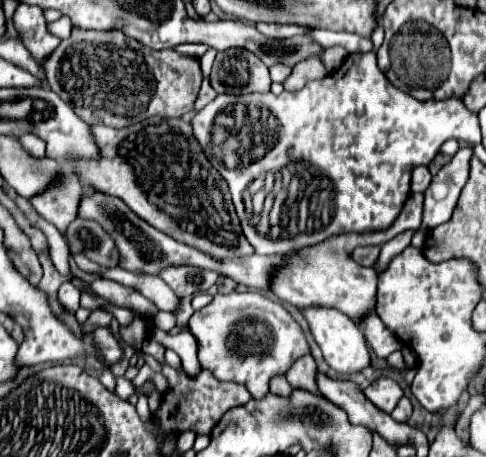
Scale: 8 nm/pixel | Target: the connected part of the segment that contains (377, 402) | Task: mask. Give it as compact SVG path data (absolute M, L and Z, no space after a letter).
M389 377L377 379L377 381L371 383L363 393L365 393L365 397L367 397L377 409L381 409L381 411L385 411L385 413L391 413L391 411L395 409L395 405L399 403L399 399L403 397L401 387L399 387L393 379L389 379Z

